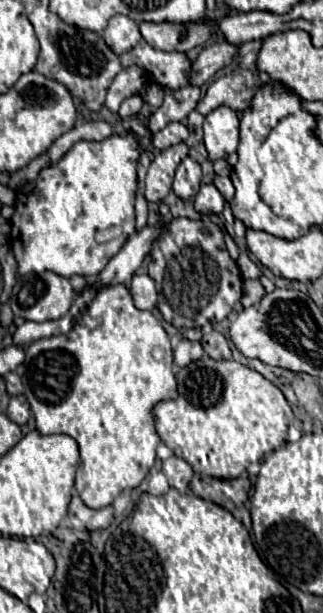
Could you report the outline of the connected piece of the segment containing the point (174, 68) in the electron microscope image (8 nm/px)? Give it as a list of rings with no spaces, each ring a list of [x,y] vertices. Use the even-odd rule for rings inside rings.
[[[141,40],[141,44],[121,56],[121,64],[127,68],[131,64],[139,64],[147,70],[151,80],[167,86],[171,90],[177,90],[185,86],[185,74],[189,74],[189,60],[185,54],[179,52],[159,52],[153,50],[147,42]]]

